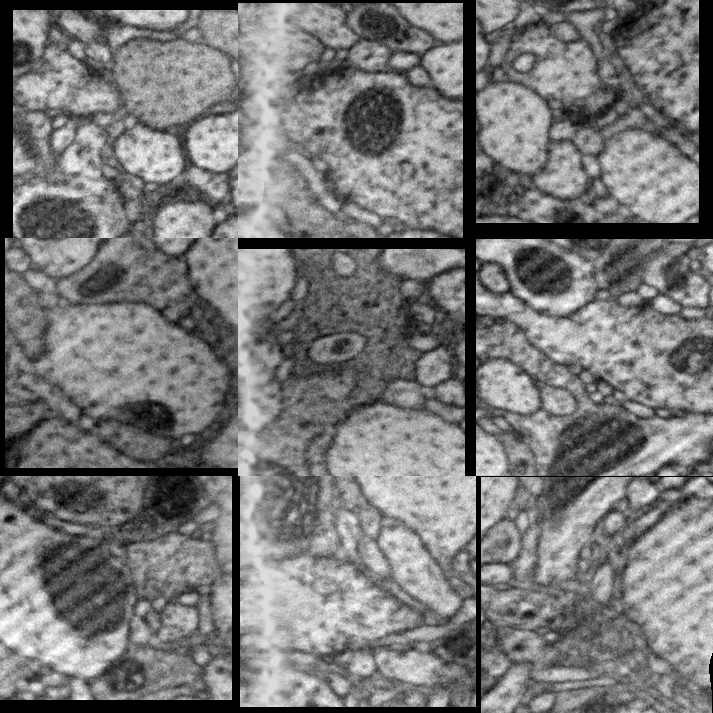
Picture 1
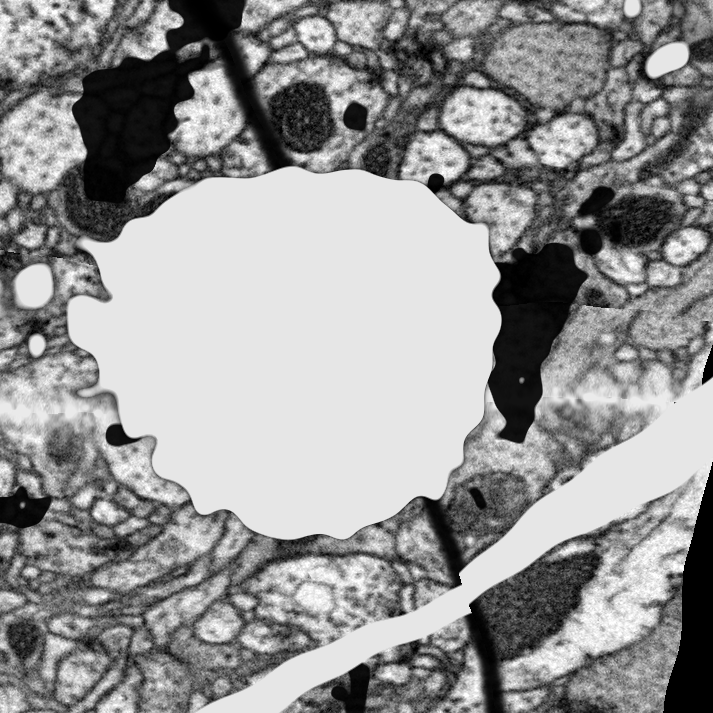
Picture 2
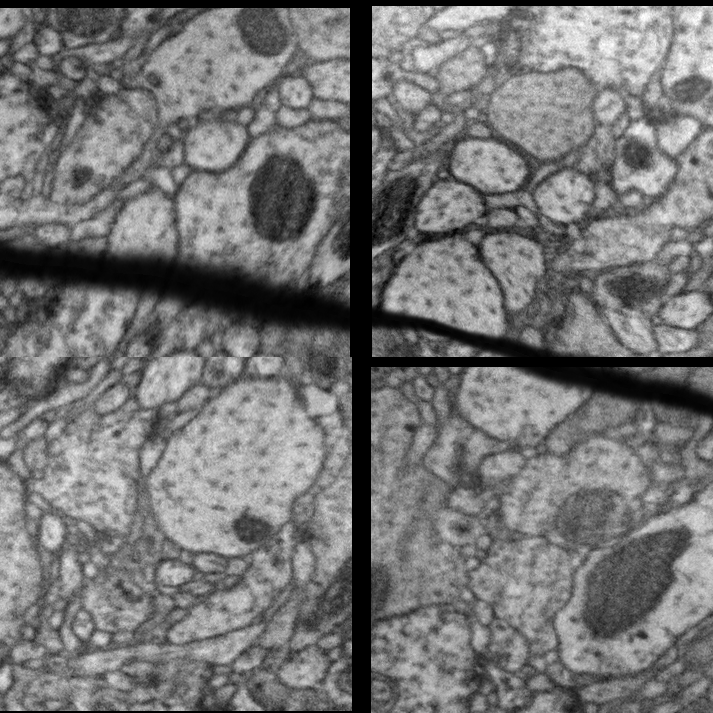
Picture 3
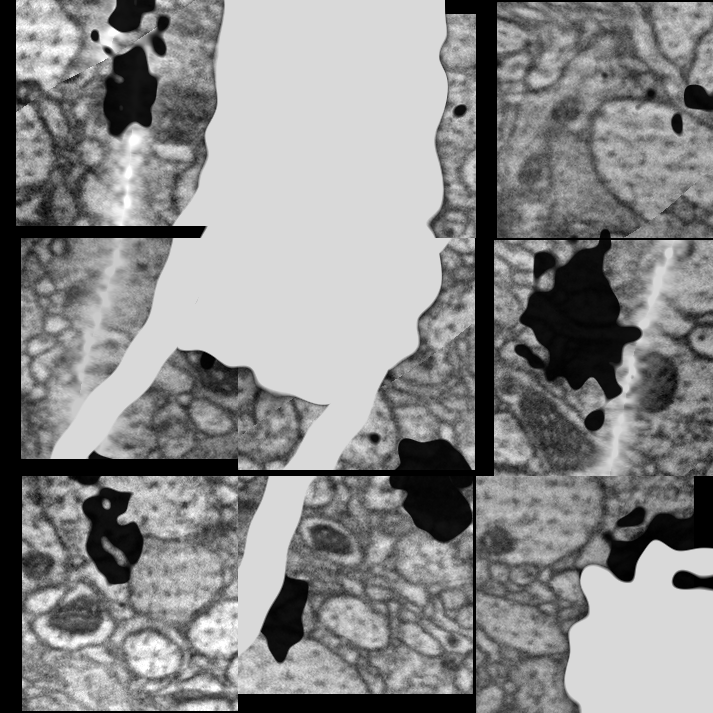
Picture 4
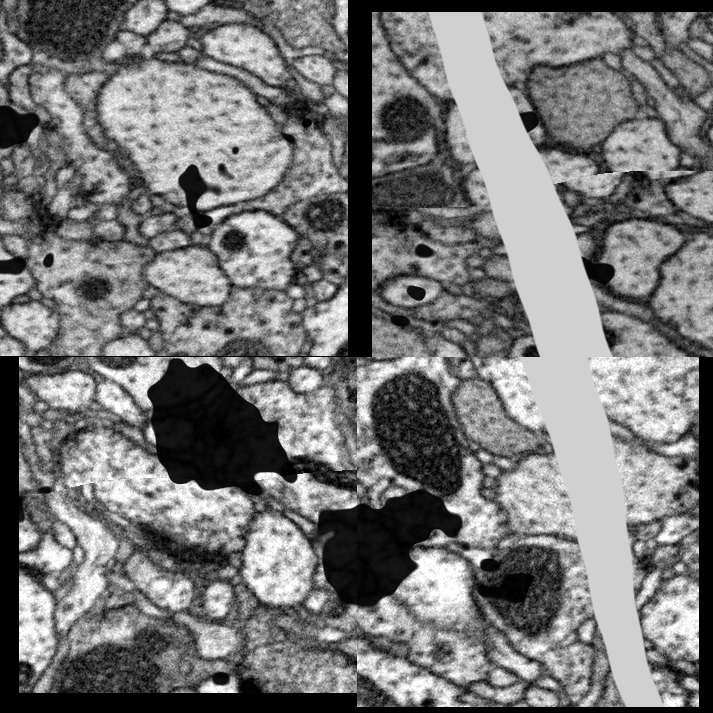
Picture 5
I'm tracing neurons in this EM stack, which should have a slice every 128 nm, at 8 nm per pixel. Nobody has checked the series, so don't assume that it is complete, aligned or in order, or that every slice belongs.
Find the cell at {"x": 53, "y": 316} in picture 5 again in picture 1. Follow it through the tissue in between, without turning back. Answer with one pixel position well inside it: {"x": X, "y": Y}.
{"x": 419, "y": 669}

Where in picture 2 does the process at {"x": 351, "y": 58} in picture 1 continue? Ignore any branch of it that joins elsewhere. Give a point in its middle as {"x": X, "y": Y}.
{"x": 319, "y": 37}

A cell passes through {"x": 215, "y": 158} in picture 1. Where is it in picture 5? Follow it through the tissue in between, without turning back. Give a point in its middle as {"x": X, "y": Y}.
{"x": 640, "y": 151}

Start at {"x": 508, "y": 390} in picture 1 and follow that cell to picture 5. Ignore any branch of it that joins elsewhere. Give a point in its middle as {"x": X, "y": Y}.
{"x": 236, "y": 44}

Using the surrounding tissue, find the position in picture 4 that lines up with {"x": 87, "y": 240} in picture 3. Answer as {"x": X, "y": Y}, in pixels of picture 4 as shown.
{"x": 407, "y": 405}

